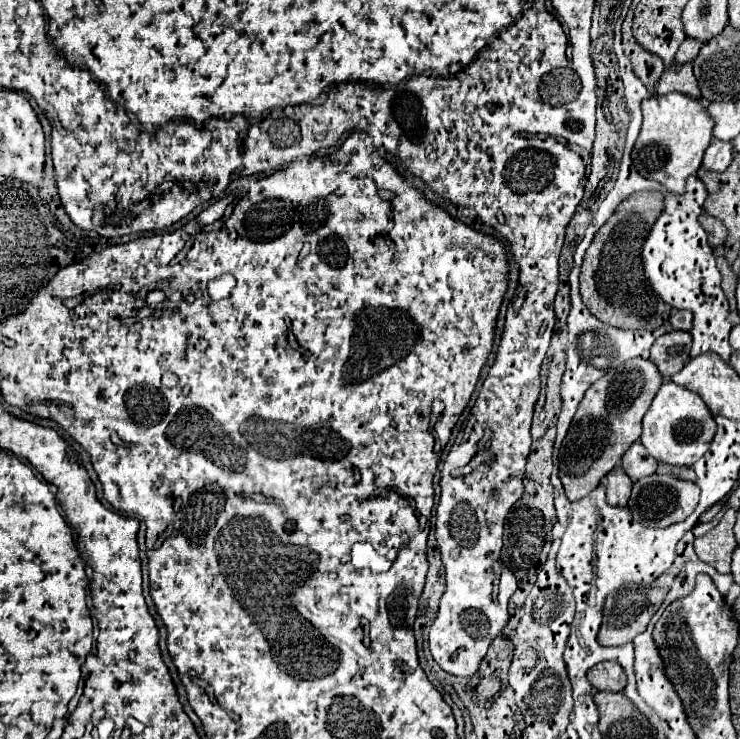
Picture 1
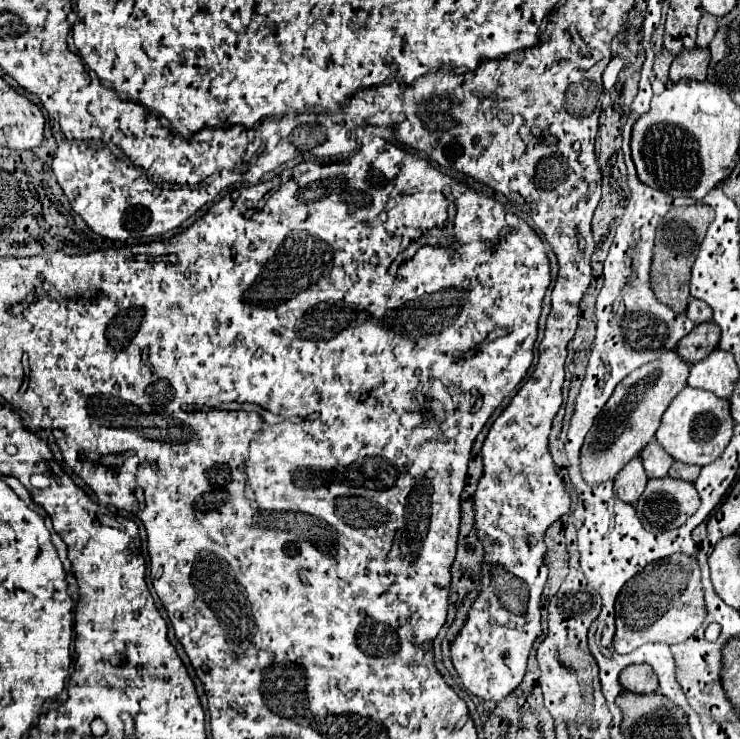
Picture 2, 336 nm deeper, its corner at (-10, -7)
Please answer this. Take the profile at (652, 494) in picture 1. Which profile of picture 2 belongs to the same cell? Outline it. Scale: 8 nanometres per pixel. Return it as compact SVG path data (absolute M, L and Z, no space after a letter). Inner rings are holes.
M662 477L662 479L648 481L642 497L636 503L636 513L648 531L660 533L660 531L668 531L684 525L686 519L698 511L698 505L700 505L700 497L692 483L672 479L672 477Z

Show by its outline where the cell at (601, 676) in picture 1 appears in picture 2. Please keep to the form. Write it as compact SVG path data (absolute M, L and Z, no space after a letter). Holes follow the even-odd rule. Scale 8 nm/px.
M628 665L620 673L620 685L626 691L634 693L654 693L658 687L658 679L650 665Z

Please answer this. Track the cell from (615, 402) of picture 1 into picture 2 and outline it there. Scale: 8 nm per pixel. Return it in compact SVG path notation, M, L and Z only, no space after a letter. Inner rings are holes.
M668 351L650 365L642 365L630 373L626 381L618 383L618 389L614 389L610 401L606 401L602 413L596 417L580 451L580 469L588 485L612 481L618 471L652 441L670 401L686 387L688 369L690 367L676 355L676 351Z

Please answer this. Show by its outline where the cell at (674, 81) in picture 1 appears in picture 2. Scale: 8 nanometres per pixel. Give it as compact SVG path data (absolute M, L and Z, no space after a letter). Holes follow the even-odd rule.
M692 49L680 53L672 67L670 67L670 79L676 83L680 79L694 79L694 81L704 81L706 79L706 67L710 61L708 49Z

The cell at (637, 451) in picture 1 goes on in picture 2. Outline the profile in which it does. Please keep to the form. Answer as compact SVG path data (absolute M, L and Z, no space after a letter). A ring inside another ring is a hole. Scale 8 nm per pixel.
M652 439L642 451L640 451L640 459L644 463L646 475L648 479L658 479L658 477L666 477L668 469L672 467L674 459L662 449L662 445L658 445L656 439Z

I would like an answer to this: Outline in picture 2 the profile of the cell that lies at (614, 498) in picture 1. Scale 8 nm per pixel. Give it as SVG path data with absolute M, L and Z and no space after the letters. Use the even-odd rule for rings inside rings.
M634 457L614 479L614 495L622 499L624 503L636 503L638 497L642 495L644 487L648 483L648 477L644 473L642 461Z

